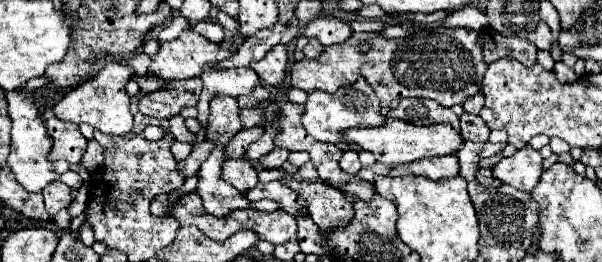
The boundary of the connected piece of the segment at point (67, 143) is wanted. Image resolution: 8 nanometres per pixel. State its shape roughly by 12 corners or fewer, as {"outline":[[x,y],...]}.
{"outline":[[45,104],[43,122],[53,140],[49,160],[79,164],[87,140],[77,124],[55,118]]}

